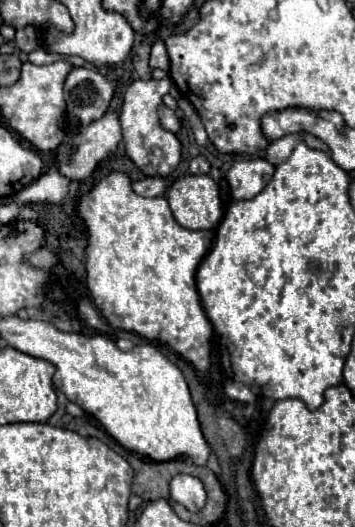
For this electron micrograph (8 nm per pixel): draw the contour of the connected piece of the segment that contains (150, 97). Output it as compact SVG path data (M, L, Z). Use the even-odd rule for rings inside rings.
M164 78L164 80L134 80L126 94L124 94L124 102L122 102L122 110L120 110L120 126L122 126L122 142L126 146L126 154L132 158L132 162L146 174L146 176L168 176L174 172L174 168L180 164L180 156L182 156L182 146L180 140L176 138L176 134L164 130L158 122L158 106L162 104L162 96L170 90L172 80ZM154 150L162 150L164 154L164 162L158 164L156 168L150 164L148 160L148 152Z

